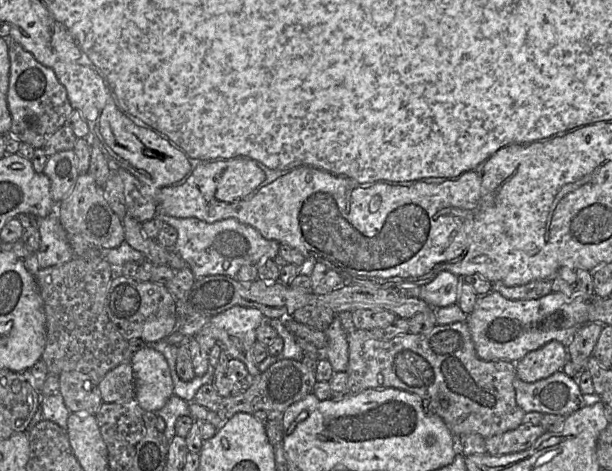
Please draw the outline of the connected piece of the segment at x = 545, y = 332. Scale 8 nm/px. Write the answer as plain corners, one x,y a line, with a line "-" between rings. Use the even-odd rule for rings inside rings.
491,290
485,295
478,295
473,311
467,315
466,323
479,358
516,363
528,352
552,340
568,343
573,334
588,323
590,301
571,299
556,292
538,299
511,300

